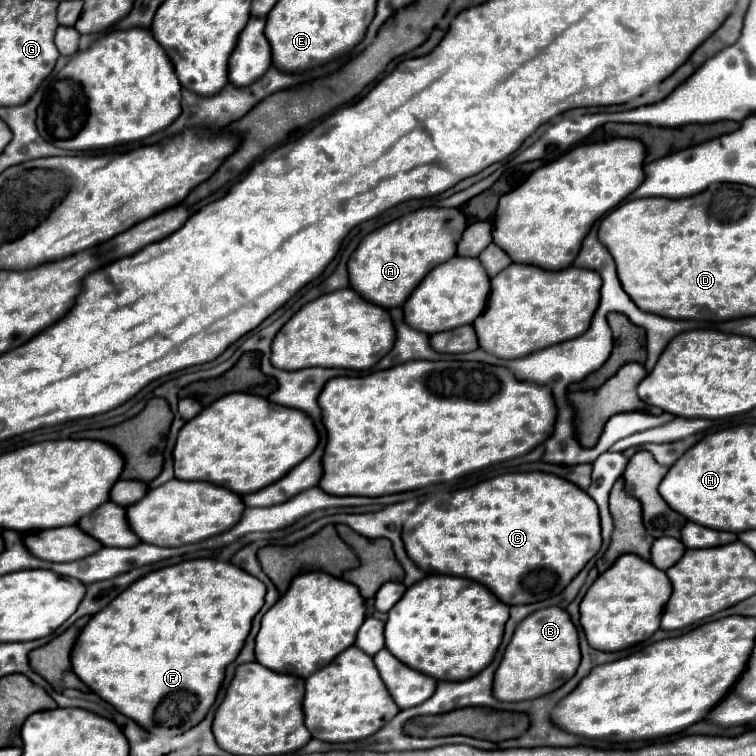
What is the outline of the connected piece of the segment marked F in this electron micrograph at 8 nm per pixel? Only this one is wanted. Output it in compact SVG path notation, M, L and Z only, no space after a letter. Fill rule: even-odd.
M198 558L151 571L131 583L103 611L91 617L77 639L71 665L77 677L125 717L159 737L181 735L195 727L215 703L225 667L239 655L253 617L263 607L265 585L227 561Z

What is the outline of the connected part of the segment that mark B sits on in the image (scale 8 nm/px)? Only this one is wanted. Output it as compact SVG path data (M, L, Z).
M561 607L539 609L517 625L505 649L503 661L495 671L493 695L499 701L525 701L543 697L559 689L565 681L569 681L575 675L579 661L581 653L579 653L577 629L571 623L569 613Z

